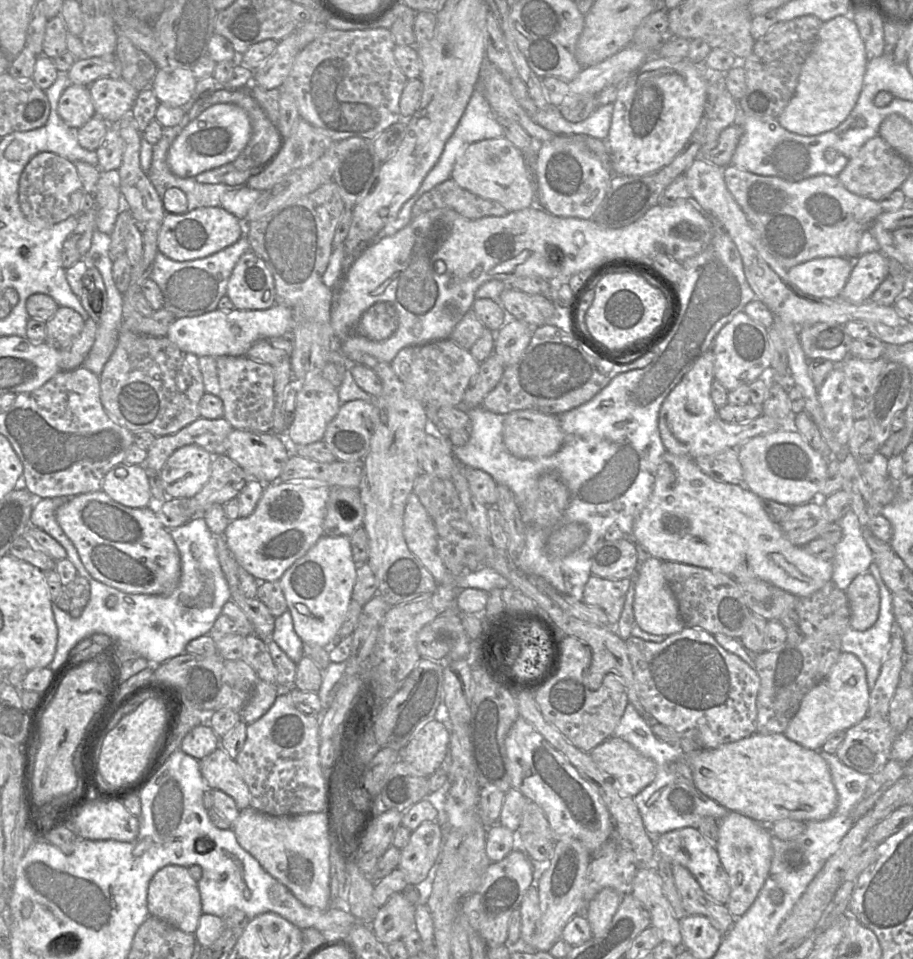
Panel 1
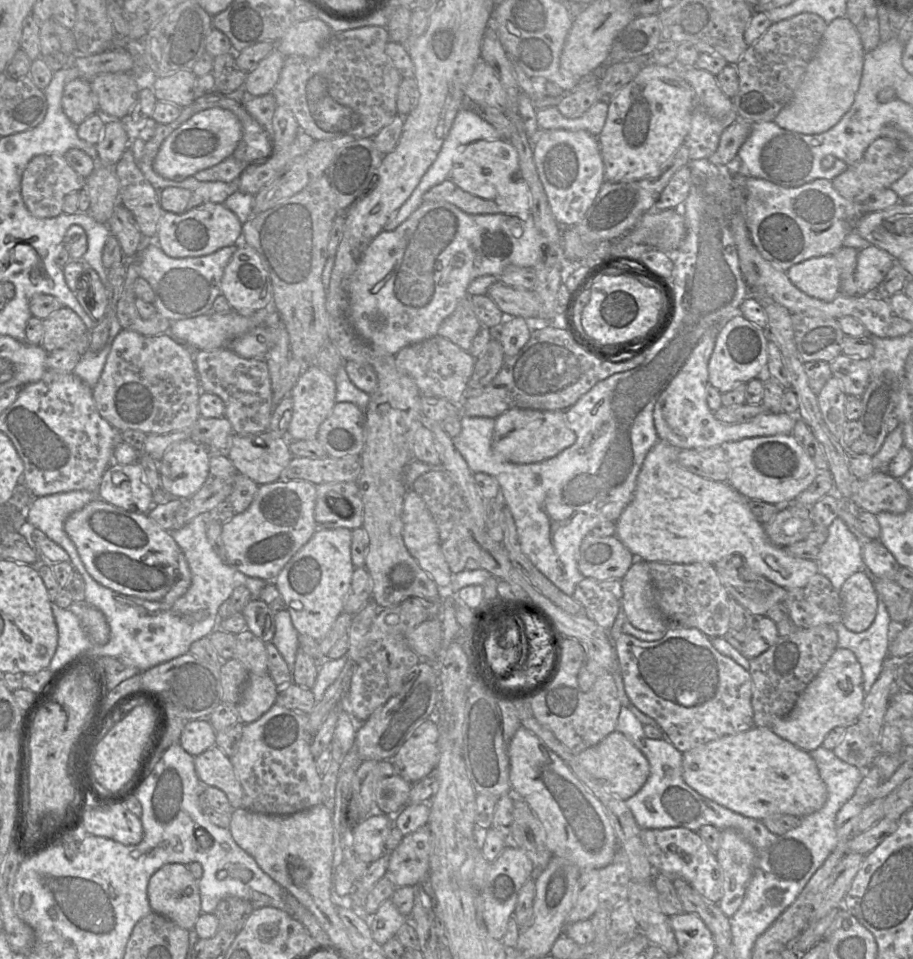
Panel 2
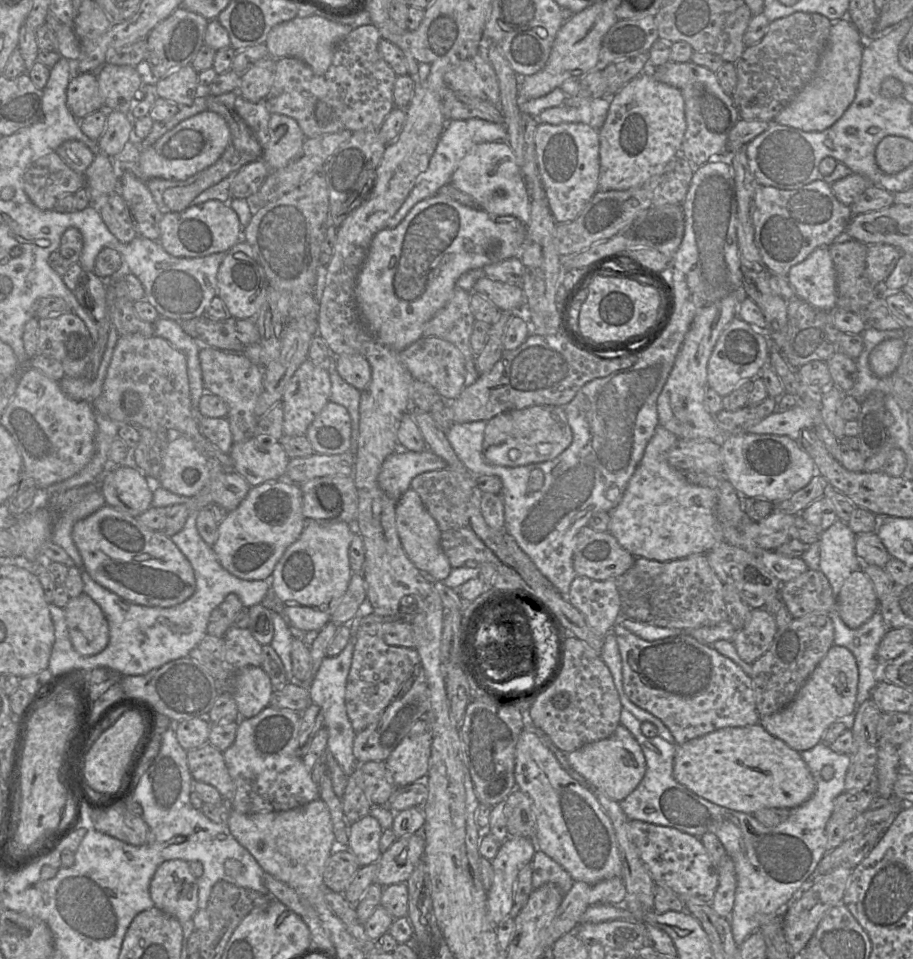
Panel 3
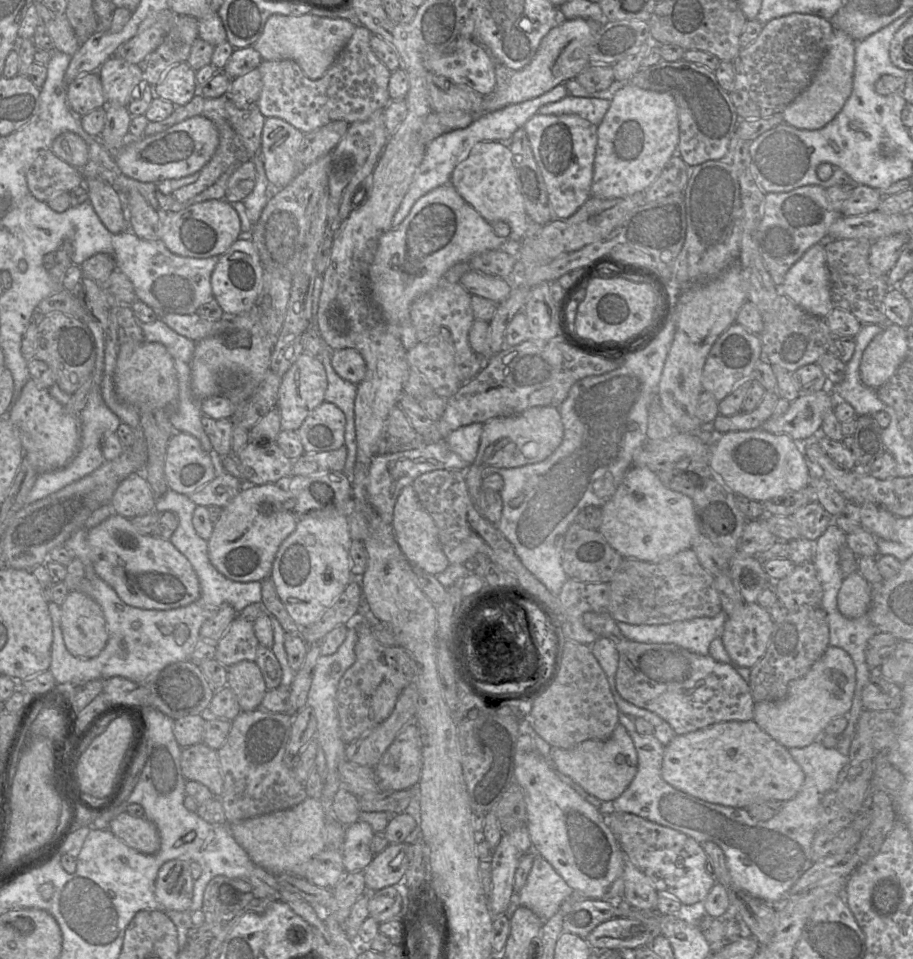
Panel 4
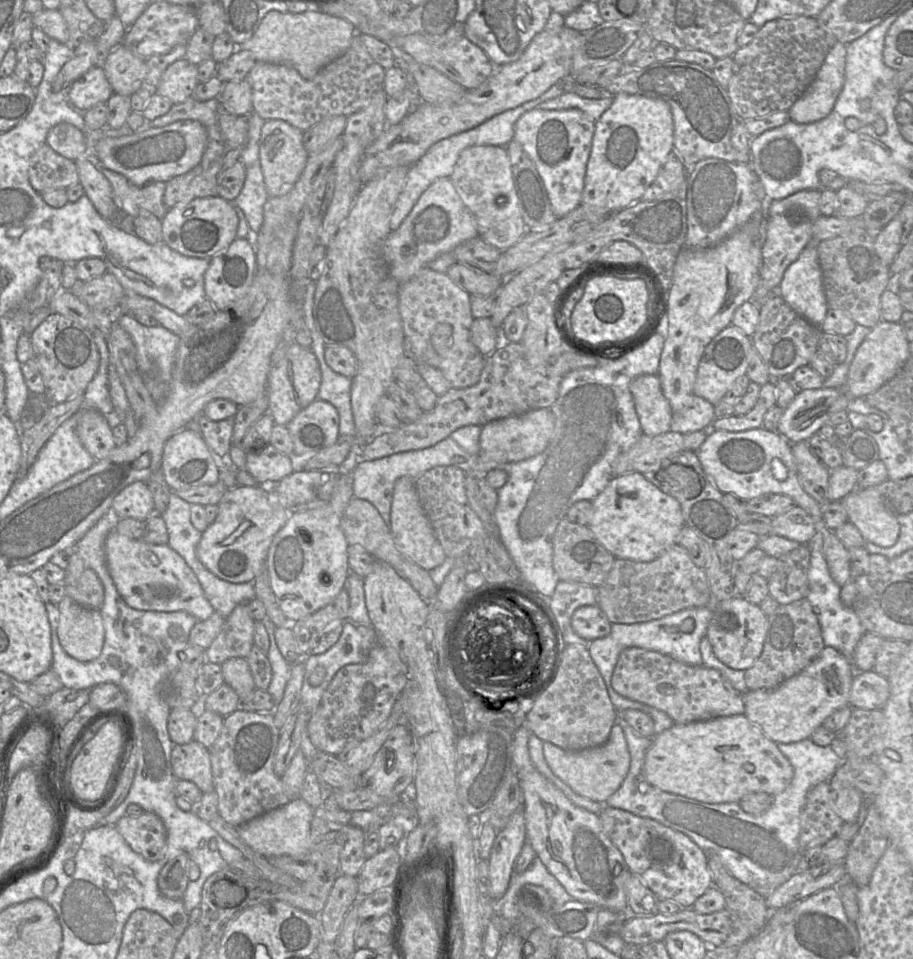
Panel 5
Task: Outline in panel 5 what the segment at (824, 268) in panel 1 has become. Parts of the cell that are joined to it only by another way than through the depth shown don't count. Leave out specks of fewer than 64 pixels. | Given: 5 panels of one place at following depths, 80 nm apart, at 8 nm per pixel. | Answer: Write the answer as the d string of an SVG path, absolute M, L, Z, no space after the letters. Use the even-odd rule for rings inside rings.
M812 240L791 263L779 284L780 296L798 314L820 327L829 309L817 245Z

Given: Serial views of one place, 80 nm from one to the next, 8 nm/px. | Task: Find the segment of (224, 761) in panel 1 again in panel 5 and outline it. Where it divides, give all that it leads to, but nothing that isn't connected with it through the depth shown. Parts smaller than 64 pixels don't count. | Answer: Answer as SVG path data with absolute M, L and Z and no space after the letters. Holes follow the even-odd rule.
M192 740L183 745L174 745L171 752L171 765L177 780L194 783L202 793L214 791L209 750Z

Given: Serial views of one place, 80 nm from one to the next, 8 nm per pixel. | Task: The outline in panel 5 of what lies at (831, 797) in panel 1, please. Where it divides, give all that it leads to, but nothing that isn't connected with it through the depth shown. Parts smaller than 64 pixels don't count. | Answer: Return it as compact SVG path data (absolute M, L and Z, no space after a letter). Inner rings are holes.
M743 714L716 717L704 721L695 721L687 724L674 723L670 728L664 730L652 738L652 743L645 754L642 779L649 786L657 787L663 791L685 796L704 803L740 802L742 797L752 792L766 792L773 796L783 792L790 784L794 776L794 769L789 760L779 750L777 743L769 739L762 730Z

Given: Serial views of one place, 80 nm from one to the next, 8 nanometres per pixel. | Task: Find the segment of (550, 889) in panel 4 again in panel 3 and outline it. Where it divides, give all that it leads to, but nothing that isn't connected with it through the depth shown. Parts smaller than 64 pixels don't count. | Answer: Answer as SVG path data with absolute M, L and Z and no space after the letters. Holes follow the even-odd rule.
M537 850L531 865L533 889L546 883L554 883L563 894L571 889L574 881L569 873L544 852Z

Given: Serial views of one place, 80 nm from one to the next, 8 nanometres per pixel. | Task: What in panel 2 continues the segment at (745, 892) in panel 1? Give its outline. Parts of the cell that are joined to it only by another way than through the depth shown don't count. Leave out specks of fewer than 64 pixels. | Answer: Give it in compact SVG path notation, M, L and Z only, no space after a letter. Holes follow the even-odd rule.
M721 830L716 857L723 876L723 895L718 902L722 912L733 916L741 906L751 880L755 848L737 830Z

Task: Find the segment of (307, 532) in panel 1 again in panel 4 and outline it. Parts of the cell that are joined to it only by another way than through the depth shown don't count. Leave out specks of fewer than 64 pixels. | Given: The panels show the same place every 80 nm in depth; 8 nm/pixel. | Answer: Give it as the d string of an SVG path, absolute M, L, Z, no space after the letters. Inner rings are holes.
M277 484L244 485L222 508L207 541L213 566L227 578L238 582L262 581L270 577L279 546L296 528L295 505L293 494Z

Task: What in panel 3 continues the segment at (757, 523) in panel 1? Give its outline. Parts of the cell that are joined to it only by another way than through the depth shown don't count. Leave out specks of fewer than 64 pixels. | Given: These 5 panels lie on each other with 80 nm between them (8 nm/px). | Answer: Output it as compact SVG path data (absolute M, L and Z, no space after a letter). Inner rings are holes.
M658 425L644 455L631 476L620 503L609 511L608 532L634 557L667 562L692 554L706 554L718 542L739 547L759 557L766 569L781 583L791 581L809 568L799 557L789 558L775 550L764 550L756 543L757 522L744 515L737 528L721 529L714 517L717 496L708 487L689 483L667 461L668 451L678 438Z

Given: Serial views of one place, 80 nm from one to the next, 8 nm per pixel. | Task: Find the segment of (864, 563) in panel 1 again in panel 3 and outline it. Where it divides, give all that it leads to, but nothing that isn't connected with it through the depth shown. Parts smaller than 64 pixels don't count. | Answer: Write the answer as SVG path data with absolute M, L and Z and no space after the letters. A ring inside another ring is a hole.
M837 519L801 556L809 569L820 570L826 576L836 598L844 581L862 566L855 553L855 539L847 524Z

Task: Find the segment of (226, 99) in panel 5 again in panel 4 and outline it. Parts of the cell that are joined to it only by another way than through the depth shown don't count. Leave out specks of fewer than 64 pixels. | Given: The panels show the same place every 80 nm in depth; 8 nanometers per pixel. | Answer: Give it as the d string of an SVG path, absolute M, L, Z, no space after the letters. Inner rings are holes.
M258 68L233 78L226 96L239 109L247 109L256 104L262 89L262 79Z

